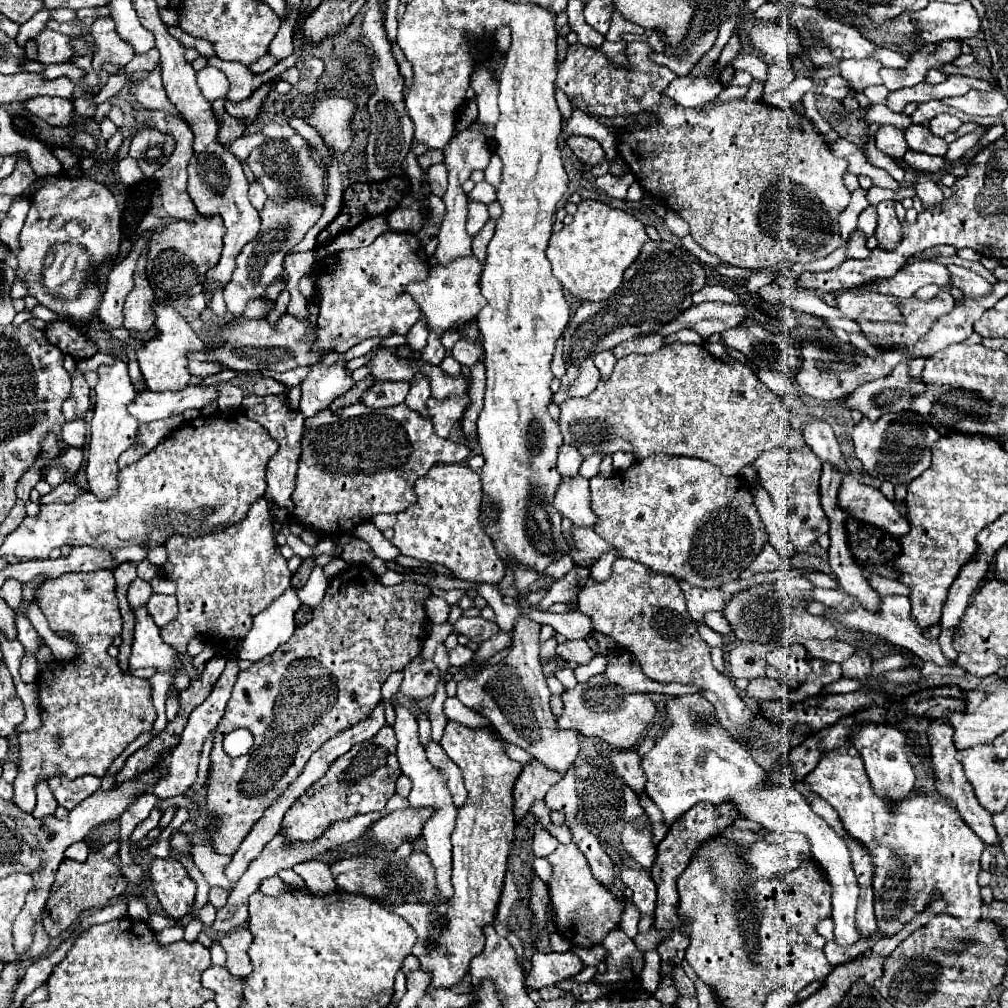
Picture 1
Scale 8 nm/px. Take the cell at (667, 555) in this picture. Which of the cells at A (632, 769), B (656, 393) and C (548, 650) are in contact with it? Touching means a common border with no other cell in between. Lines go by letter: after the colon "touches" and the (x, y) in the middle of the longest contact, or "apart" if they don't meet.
A: apart
B: touches (690, 456)
C: apart

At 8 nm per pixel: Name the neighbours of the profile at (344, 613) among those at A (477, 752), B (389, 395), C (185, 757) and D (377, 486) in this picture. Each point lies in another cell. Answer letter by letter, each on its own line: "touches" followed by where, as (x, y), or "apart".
A: apart
B: apart
C: touches (228, 700)
D: apart

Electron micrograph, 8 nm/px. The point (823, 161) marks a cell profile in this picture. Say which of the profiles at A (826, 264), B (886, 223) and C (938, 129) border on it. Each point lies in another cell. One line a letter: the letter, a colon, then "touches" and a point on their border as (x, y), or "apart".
A: touches (813, 259)
B: apart
C: apart

